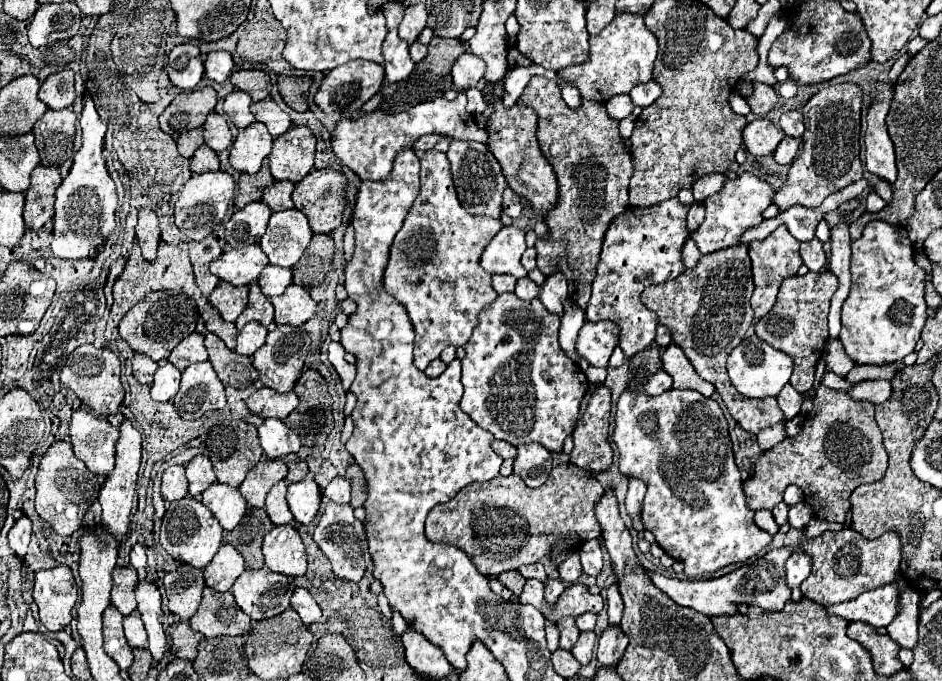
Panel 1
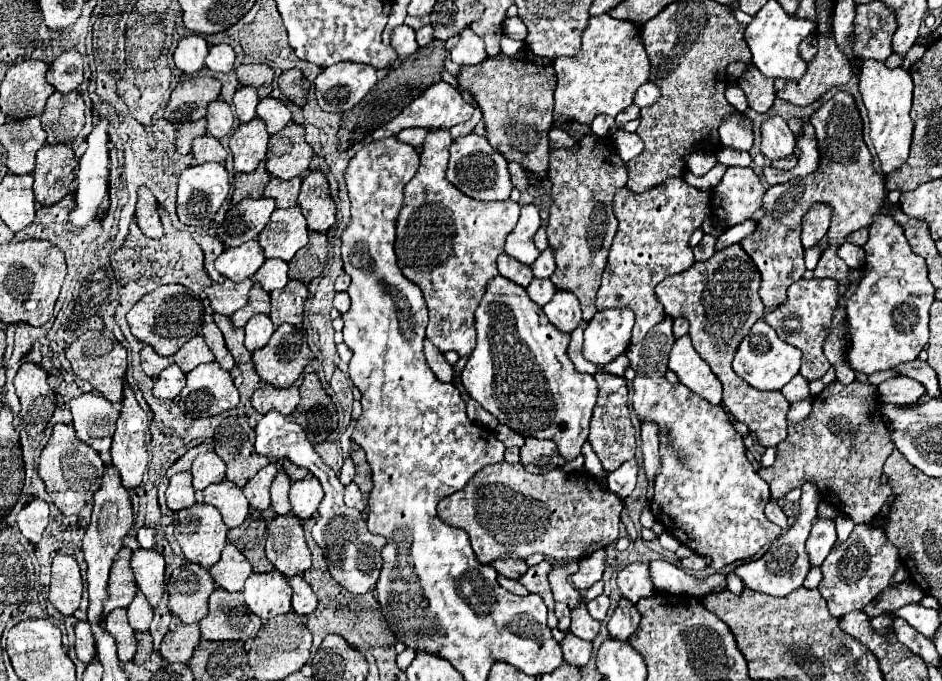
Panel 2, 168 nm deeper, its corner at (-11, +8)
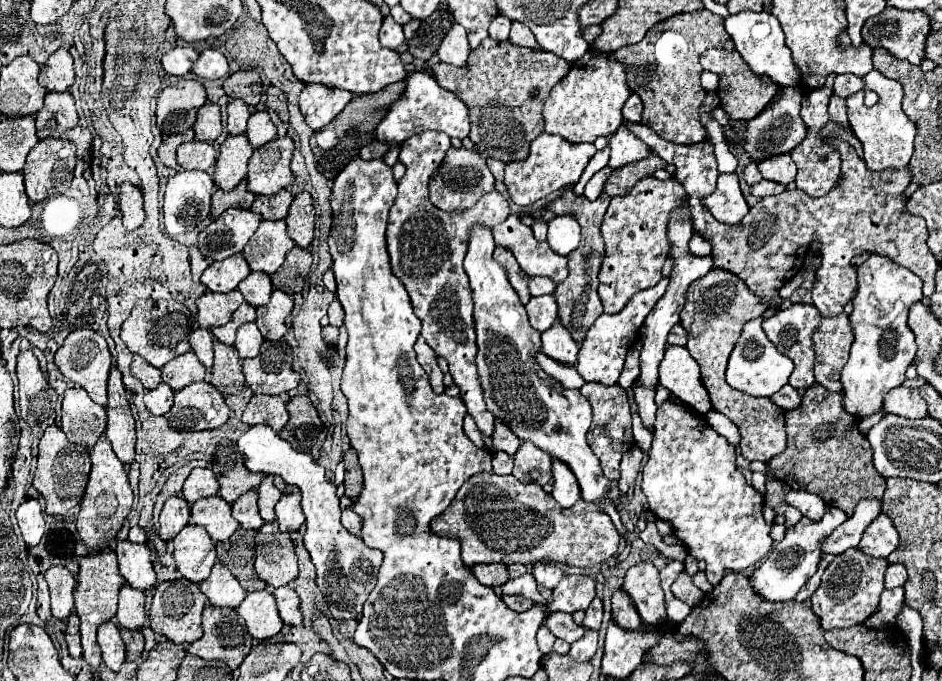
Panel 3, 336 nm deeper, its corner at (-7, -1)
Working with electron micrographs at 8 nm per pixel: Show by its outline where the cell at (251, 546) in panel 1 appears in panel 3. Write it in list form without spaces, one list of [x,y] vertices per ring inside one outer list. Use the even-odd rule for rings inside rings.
[[[238,529],[230,539],[216,543],[218,559],[230,567],[246,591],[260,591],[266,583],[254,571],[254,537],[256,531]]]

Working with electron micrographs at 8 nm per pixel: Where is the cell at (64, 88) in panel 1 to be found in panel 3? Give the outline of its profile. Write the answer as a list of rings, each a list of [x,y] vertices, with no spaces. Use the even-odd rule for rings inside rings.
[[[58,49],[56,53],[50,55],[46,65],[42,65],[38,83],[46,91],[68,91],[74,83],[74,65],[72,65],[72,55],[66,49]]]

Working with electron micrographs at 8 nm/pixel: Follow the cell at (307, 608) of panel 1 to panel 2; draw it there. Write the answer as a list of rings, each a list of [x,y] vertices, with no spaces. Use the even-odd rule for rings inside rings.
[[[294,576],[288,580],[288,584],[292,588],[292,610],[300,616],[312,614],[318,606],[318,600],[316,600],[316,594],[312,592],[312,588],[308,586],[308,582],[300,576]]]

